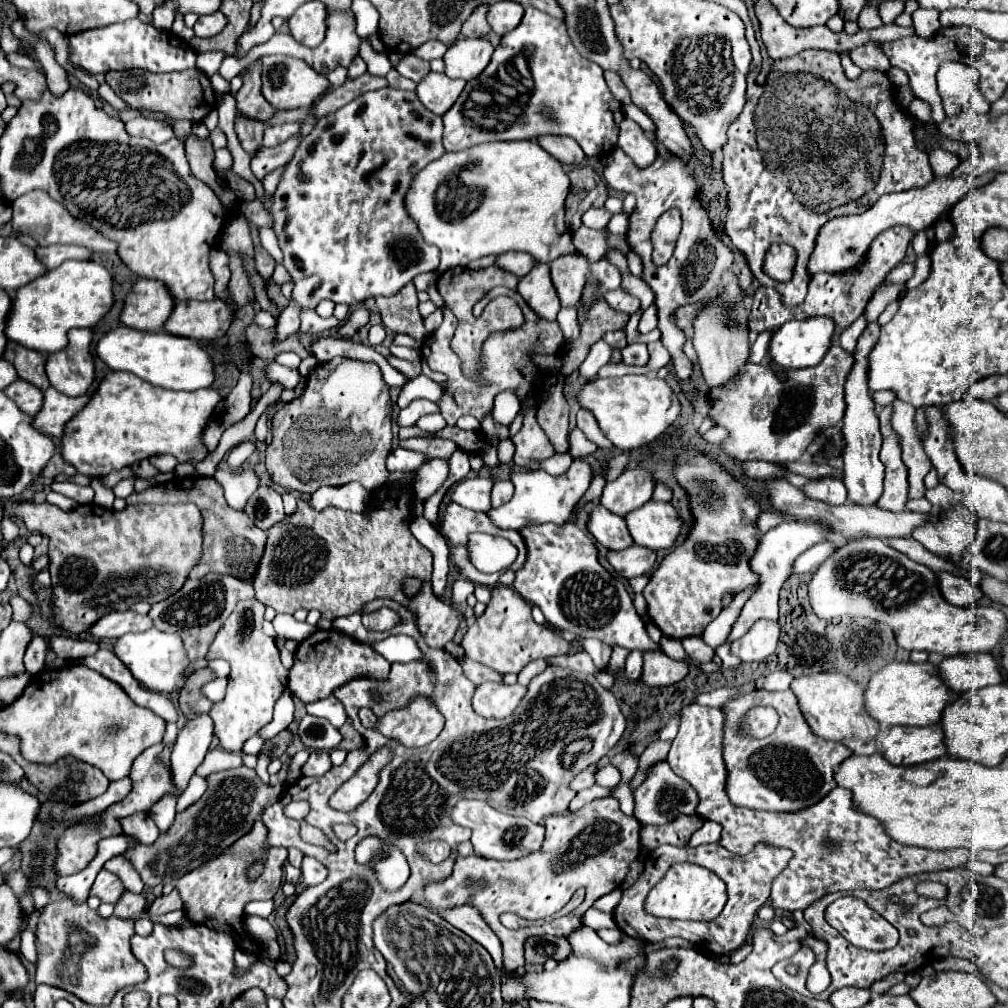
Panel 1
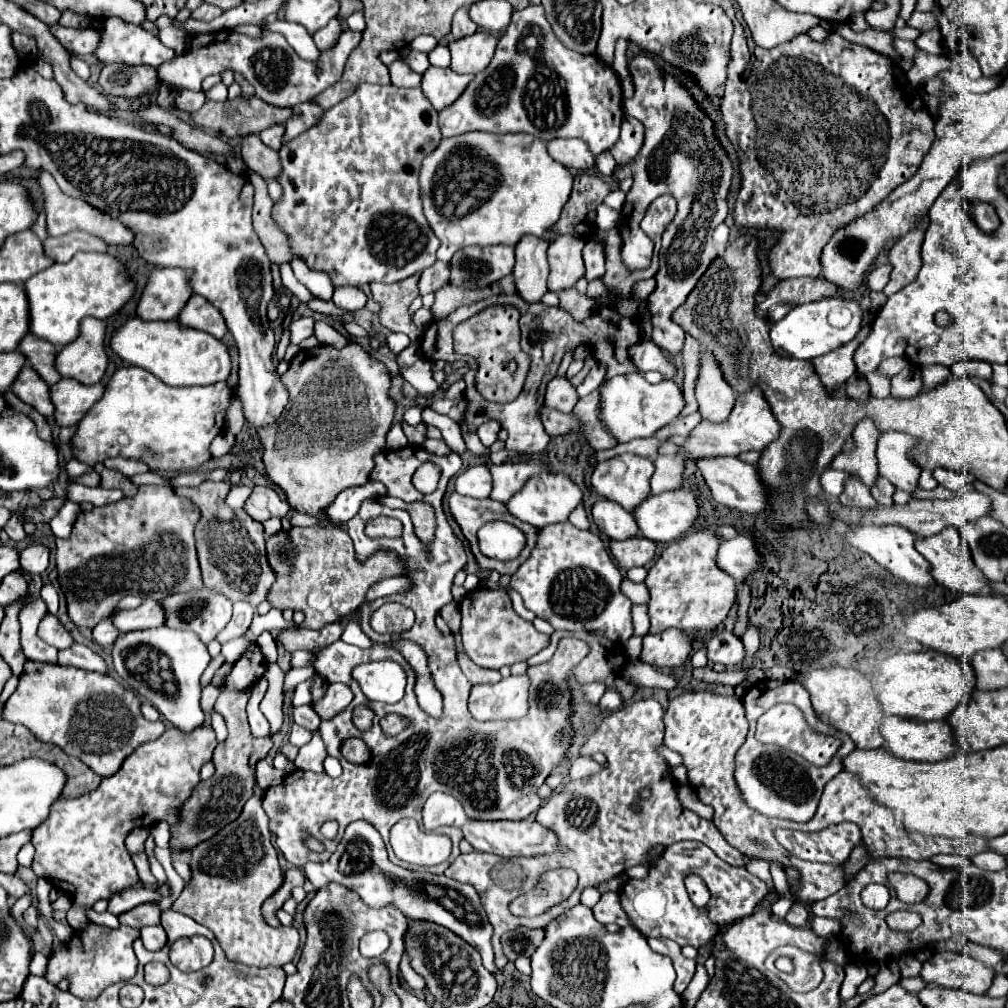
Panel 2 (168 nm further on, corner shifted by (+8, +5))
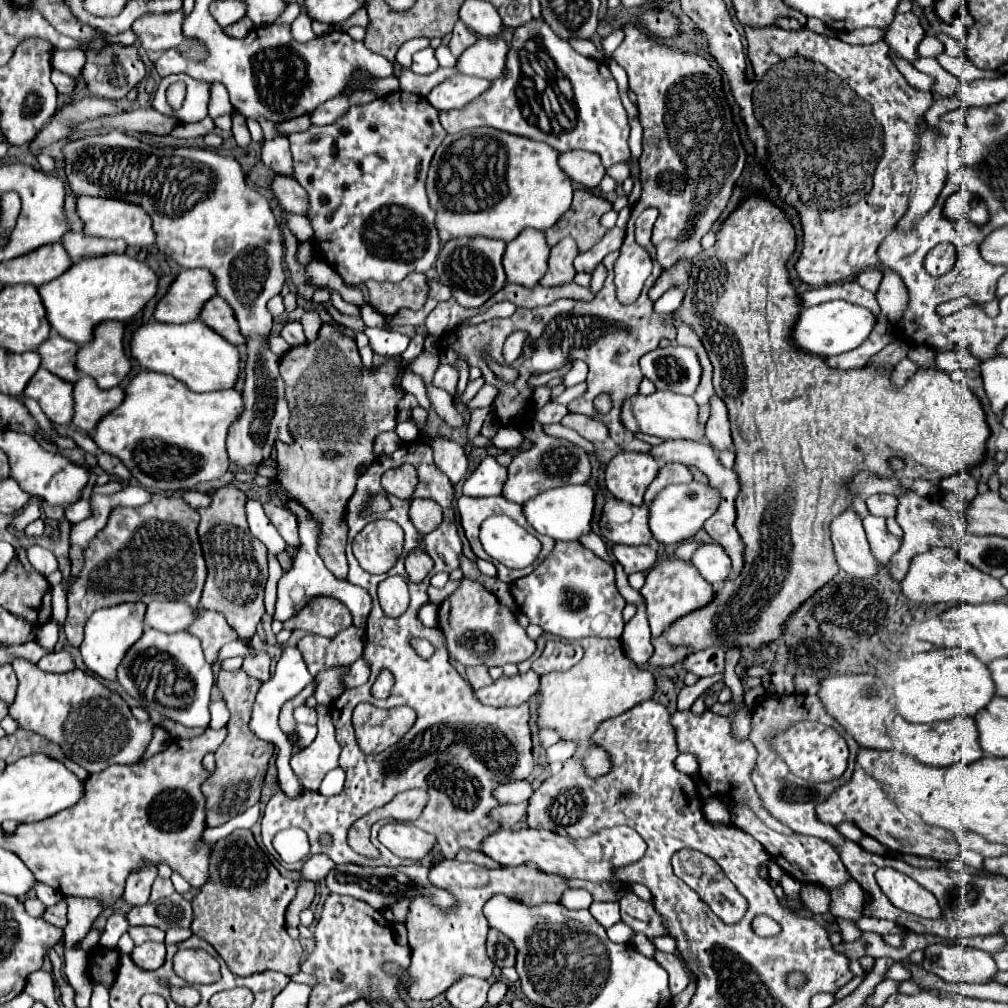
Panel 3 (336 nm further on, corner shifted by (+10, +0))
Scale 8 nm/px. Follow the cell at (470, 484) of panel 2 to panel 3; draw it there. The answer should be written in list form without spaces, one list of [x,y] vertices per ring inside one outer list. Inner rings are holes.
[[[485,458],[463,482],[463,494],[473,498],[499,496],[503,484],[505,484],[505,468],[497,464],[495,458]]]

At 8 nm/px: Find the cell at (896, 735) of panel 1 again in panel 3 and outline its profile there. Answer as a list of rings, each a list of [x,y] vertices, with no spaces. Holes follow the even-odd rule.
[[[901,716],[893,720],[889,726],[889,734],[893,742],[899,742],[915,760],[927,766],[951,766],[955,762],[973,762],[983,758],[981,746],[977,742],[977,728],[975,720],[969,716],[957,716],[945,722],[933,722],[933,724],[909,724]]]

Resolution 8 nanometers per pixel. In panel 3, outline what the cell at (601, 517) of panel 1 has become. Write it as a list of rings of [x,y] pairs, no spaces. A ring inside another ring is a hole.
[[[611,498],[603,506],[601,516],[601,528],[603,538],[615,542],[615,544],[649,544],[651,532],[649,532],[649,510],[647,506],[631,506],[617,498]]]

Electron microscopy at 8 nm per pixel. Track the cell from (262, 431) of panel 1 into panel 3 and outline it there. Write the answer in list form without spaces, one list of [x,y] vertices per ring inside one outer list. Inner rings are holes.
[[[263,504],[263,510],[265,510],[267,518],[271,520],[271,524],[275,524],[279,534],[285,538],[285,542],[291,544],[291,546],[299,546],[295,514],[289,512],[287,508],[281,508],[281,506],[275,506],[275,504]]]

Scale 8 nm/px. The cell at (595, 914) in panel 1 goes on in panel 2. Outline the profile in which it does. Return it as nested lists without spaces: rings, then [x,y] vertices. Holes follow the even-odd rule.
[[[605,893],[599,903],[593,907],[595,919],[603,925],[607,923],[617,923],[619,927],[627,927],[633,925],[631,919],[627,919],[627,913],[623,911],[621,903],[619,903],[619,893]]]

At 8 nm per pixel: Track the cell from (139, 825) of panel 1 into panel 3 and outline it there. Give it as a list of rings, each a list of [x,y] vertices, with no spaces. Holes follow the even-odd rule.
[[[180,926],[172,927],[166,932],[165,944],[181,942],[191,935],[191,929],[185,929]]]

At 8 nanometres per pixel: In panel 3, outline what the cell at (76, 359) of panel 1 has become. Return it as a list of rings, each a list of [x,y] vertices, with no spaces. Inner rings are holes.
[[[101,322],[93,330],[93,340],[75,354],[75,368],[91,376],[99,388],[117,386],[131,370],[123,350],[123,322]]]

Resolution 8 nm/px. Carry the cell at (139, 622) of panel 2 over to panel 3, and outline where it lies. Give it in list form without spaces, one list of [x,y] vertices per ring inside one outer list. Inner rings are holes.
[[[155,600],[147,606],[145,628],[155,628],[159,632],[185,630],[193,622],[193,608],[187,604],[177,604],[173,600]]]

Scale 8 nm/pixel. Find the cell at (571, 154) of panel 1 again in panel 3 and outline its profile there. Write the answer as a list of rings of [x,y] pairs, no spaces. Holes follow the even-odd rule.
[[[585,150],[561,152],[559,166],[571,180],[583,184],[585,188],[599,186],[603,174],[605,174],[601,158],[593,152],[585,152]]]

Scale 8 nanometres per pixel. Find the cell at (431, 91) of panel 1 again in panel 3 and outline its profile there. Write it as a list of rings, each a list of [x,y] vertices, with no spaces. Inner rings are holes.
[[[453,74],[451,78],[447,78],[439,86],[435,86],[427,94],[427,100],[439,112],[463,108],[469,100],[473,100],[475,96],[485,92],[485,88],[489,88],[489,84],[491,84],[489,80],[463,76],[463,74]]]

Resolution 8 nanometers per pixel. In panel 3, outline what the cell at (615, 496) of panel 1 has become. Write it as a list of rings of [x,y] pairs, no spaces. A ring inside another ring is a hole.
[[[621,452],[605,468],[605,486],[617,500],[641,506],[645,488],[657,476],[657,472],[659,462],[653,456]]]

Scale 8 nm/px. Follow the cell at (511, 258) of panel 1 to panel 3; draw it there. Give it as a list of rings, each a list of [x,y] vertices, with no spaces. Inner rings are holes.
[[[483,236],[475,238],[457,238],[449,240],[449,244],[443,246],[439,252],[439,258],[435,262],[435,270],[439,280],[451,288],[457,302],[465,308],[479,308],[483,306],[495,292],[499,292],[507,278],[503,270],[503,254],[505,254],[505,242],[503,240],[489,240]]]

